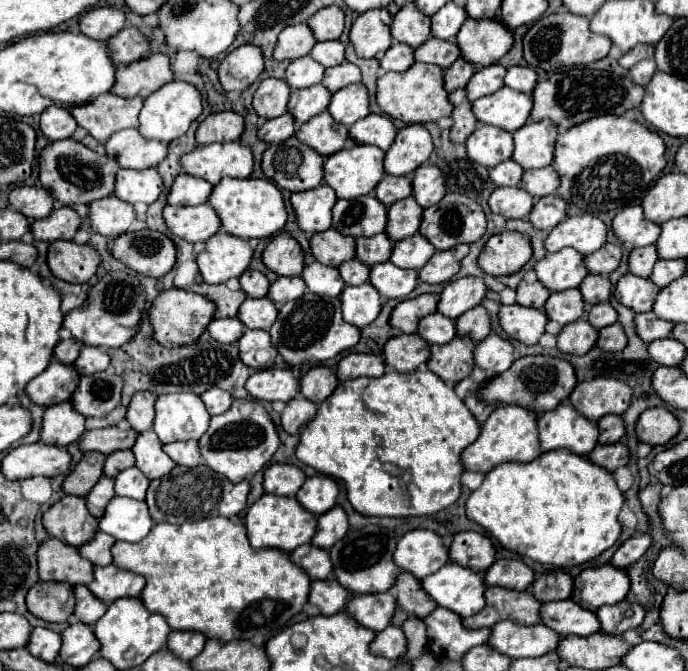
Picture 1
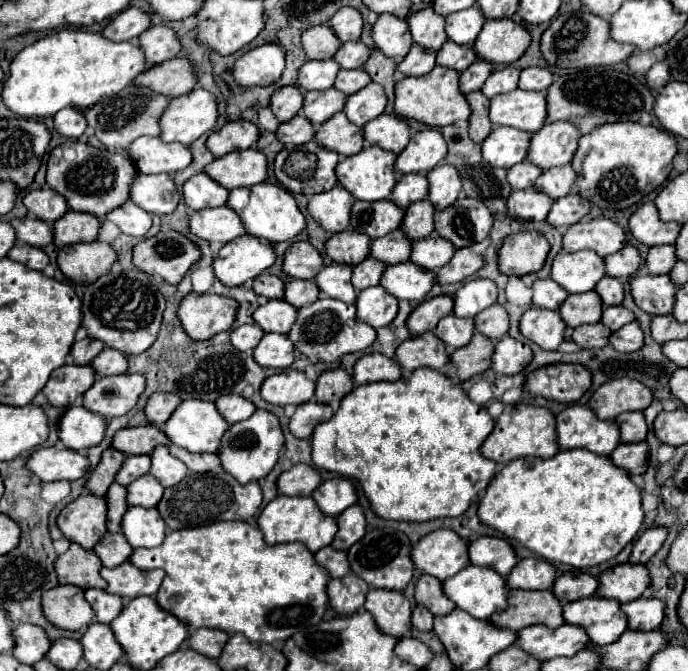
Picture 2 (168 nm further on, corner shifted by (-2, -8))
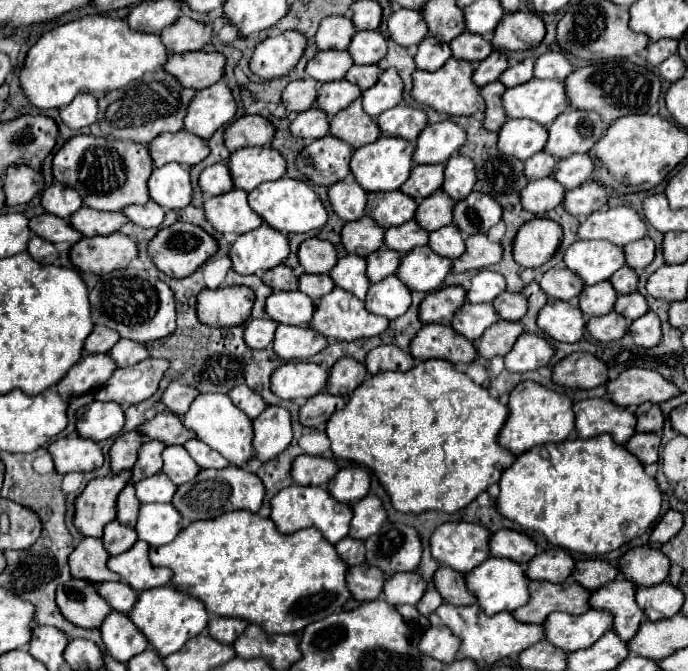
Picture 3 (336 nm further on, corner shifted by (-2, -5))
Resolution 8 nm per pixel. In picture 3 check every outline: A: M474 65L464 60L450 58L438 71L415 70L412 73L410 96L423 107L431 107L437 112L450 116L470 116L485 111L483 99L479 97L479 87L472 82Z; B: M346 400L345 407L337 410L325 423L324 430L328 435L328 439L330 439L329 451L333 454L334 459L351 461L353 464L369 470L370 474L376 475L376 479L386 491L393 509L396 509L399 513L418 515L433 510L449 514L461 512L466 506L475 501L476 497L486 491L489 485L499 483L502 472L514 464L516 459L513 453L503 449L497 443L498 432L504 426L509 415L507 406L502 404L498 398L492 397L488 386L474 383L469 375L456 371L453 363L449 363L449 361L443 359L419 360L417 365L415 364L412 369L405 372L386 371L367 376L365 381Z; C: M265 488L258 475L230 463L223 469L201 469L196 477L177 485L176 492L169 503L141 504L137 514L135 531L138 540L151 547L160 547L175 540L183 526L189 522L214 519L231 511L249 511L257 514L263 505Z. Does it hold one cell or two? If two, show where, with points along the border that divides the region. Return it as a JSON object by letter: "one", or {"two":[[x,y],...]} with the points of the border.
{"A":"one","B":"one","C":{"two":[[171,502],[175,510],[189,521]]}}

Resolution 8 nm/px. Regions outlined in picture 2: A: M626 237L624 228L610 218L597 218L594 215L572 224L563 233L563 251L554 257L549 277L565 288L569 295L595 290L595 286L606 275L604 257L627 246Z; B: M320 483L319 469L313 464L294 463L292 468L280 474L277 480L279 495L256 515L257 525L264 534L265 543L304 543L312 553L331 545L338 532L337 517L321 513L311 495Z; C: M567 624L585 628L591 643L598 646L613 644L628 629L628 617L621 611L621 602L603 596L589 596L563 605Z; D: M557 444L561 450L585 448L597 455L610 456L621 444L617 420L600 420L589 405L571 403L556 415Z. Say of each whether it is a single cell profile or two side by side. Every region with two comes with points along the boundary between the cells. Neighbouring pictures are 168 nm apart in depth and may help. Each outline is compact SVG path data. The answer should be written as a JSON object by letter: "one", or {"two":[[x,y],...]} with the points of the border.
{"A":{"two":[[563,251],[571,252],[579,249],[591,249],[603,257]]},"B":{"two":[[279,494],[293,496],[311,495]]},"C":"one","D":"one"}

